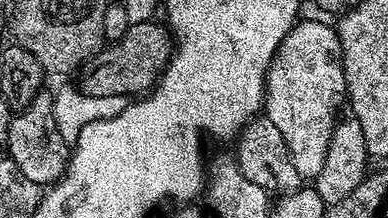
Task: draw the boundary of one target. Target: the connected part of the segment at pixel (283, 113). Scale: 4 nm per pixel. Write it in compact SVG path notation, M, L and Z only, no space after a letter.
M301 18L286 33L282 45L272 58L264 79L266 118L274 121L286 149L294 161L294 169L308 181L315 181L326 162L330 133L338 122L336 106L345 98L342 45L335 26L320 19Z

